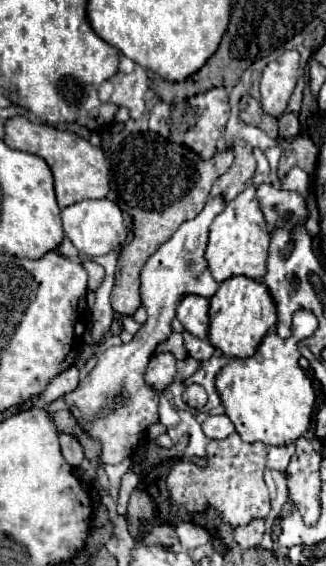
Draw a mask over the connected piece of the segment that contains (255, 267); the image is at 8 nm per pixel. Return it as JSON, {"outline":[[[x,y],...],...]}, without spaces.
{"outline":[[[247,187],[233,201],[229,201],[227,207],[211,223],[205,259],[207,259],[209,269],[211,269],[217,283],[221,283],[229,277],[235,277],[235,275],[263,279],[263,275],[267,271],[265,269],[267,249],[269,249],[267,223],[265,223],[263,211],[259,207],[255,187]]]}

